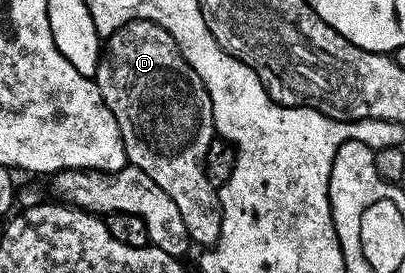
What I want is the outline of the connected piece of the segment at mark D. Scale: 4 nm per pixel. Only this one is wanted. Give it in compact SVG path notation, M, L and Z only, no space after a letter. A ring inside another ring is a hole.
M133 19L127 25L123 25L115 33L111 33L109 39L104 40L101 49L101 59L97 63L97 74L95 82L99 93L103 97L103 101L107 105L107 109L111 109L111 113L115 113L115 121L119 125L119 133L123 137L123 149L129 158L128 166L138 167L143 173L147 173L160 189L175 201L175 206L179 209L179 214L183 217L183 225L187 225L187 233L190 240L194 244L198 243L198 248L209 249L217 242L219 237L219 229L221 228L221 201L218 192L211 185L211 181L207 181L205 176L205 158L207 157L207 149L211 145L211 141L215 138L215 128L213 125L213 102L207 93L207 89L203 85L203 81L195 73L195 69L191 69L191 65L187 65L187 61L183 57L183 53L179 53L179 49L175 45L175 41L171 37L171 33L167 33L167 29L163 29L157 23L151 21L143 21L142 19Z

